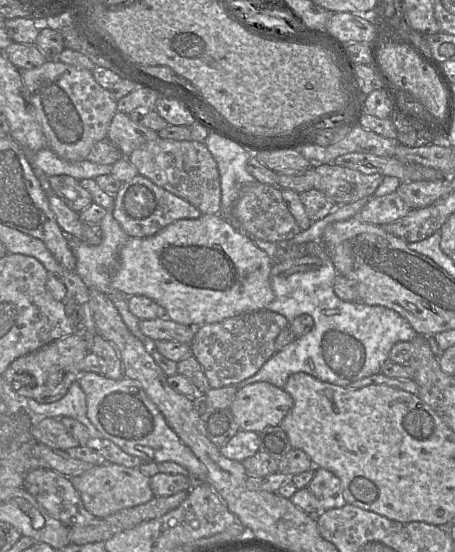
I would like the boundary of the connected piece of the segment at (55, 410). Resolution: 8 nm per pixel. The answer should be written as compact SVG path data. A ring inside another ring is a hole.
M78 379L71 384L66 395L56 402L41 404L28 398L27 403L29 404L32 413L37 417L58 419L62 417L70 417L79 421L86 427L91 437L91 441L94 444L103 438L101 432L87 417L86 395L81 389Z

